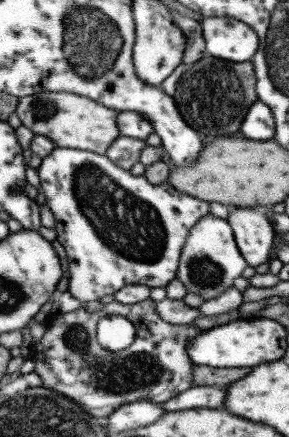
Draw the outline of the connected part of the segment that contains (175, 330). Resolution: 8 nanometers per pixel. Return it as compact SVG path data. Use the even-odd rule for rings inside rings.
M149 298L136 302L136 304L122 304L111 301L102 305L102 309L97 312L86 313L82 308L66 313L58 313L51 316L46 323L46 330L38 342L32 344L30 353L31 360L34 361L33 372L42 381L44 389L54 390L80 404L90 416L105 417L112 413L116 407L134 402L148 401L152 404L163 403L165 400L180 394L180 392L190 388L192 385L192 364L186 354L184 342L193 339L200 329L193 324L168 324L156 314L156 306ZM108 315L124 316L132 322L134 329L138 330L138 346L130 346L118 352L110 352L100 348L95 338L95 326L99 318Z

